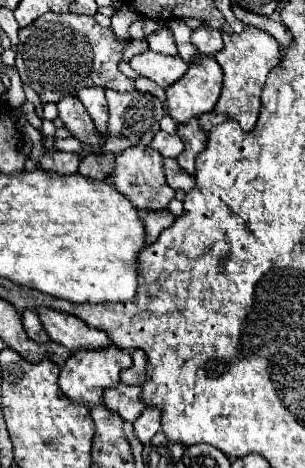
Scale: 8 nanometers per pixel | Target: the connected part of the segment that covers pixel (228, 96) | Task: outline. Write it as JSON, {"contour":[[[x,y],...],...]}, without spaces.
{"contour":[[[248,26],[242,34],[226,34],[224,32],[224,48],[220,52],[216,52],[214,58],[218,60],[218,64],[224,70],[222,94],[218,98],[218,104],[214,106],[214,112],[228,114],[228,118],[236,120],[244,132],[250,132],[258,120],[260,92],[264,88],[264,82],[266,82],[270,70],[280,64],[282,50],[270,34]]]}

